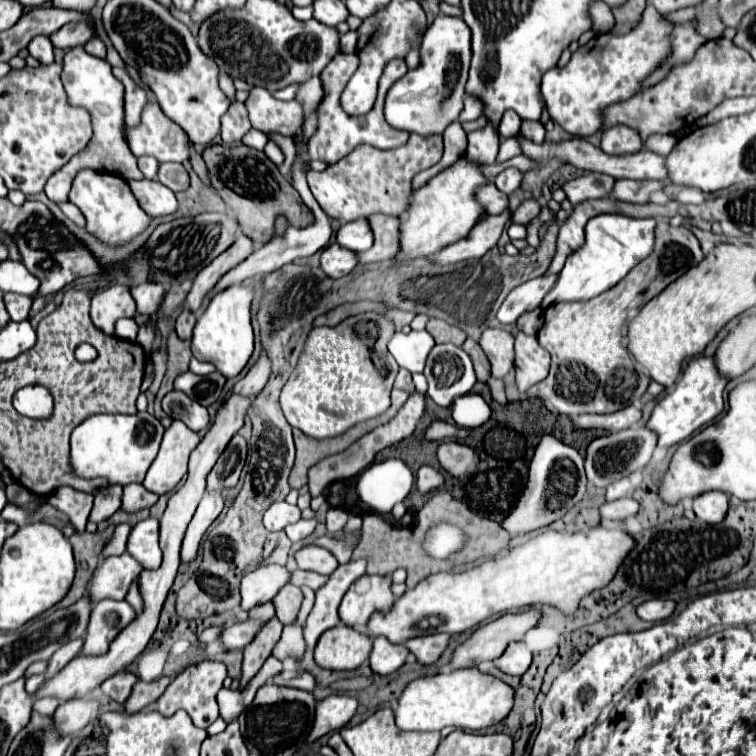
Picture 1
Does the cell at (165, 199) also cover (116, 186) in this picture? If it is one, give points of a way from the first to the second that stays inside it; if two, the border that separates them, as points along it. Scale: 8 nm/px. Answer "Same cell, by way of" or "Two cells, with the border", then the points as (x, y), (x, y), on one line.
Two cells, with the border (128, 181), (132, 193), (135, 195), (137, 202), (139, 202), (139, 206), (141, 206), (141, 208), (152, 218)

